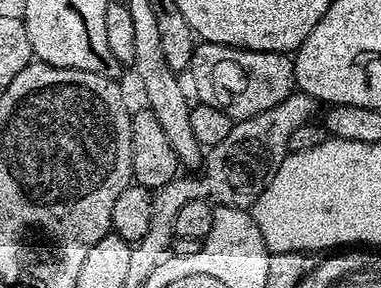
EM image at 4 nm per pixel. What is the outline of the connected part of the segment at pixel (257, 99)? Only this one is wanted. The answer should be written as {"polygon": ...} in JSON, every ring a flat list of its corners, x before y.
{"polygon":[[211,41,195,44,188,74,194,80,197,100,208,107,224,111,234,121,243,121,268,107,276,107,289,93,295,92,293,60,285,53,257,53,251,49,234,49]]}

